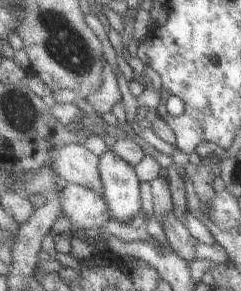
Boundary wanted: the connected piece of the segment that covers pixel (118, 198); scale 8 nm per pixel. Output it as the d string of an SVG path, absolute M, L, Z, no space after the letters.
M109 149L101 156L101 176L114 219L127 224L143 211L143 181L134 164Z

